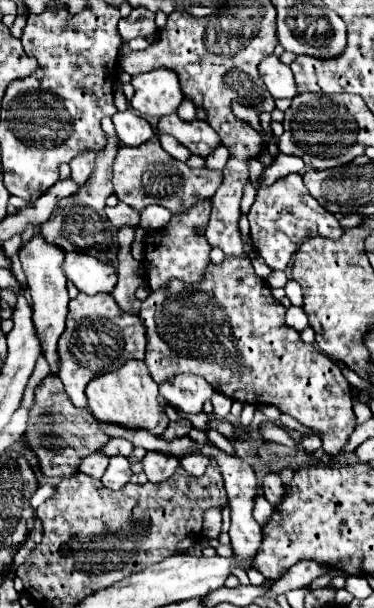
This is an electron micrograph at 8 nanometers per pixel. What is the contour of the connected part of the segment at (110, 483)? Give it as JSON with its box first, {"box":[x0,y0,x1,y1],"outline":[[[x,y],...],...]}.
{"box":[101,456,131,490],"outline":[[[113,456],[109,460],[105,474],[101,476],[101,482],[111,490],[119,490],[121,486],[125,486],[129,482],[129,478],[131,478],[129,460],[125,456]]]}

